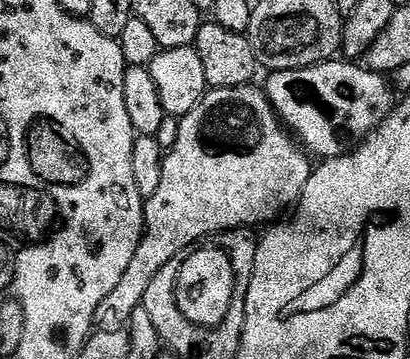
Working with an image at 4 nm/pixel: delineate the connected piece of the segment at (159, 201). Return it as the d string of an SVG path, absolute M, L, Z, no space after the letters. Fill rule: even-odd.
M252 83L239 87L208 88L197 105L185 116L178 118L177 141L171 149L166 150L161 183L157 191L146 198L143 207L141 243L137 243L137 252L125 270L125 275L121 275L121 283L117 283L117 287L105 295L99 307L97 321L102 328L118 329L126 326L133 311L143 304L145 290L153 281L153 275L165 263L176 260L192 247L198 246L203 241L202 237L210 233L222 235L255 225L266 226L280 216L278 213L282 209L290 210L298 202L299 196L305 191L305 183L309 183L311 178L312 158L291 130L279 120L266 92L257 86Z

